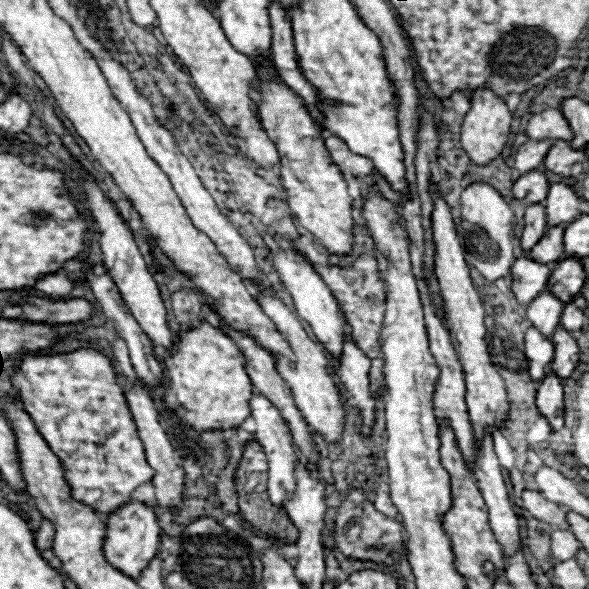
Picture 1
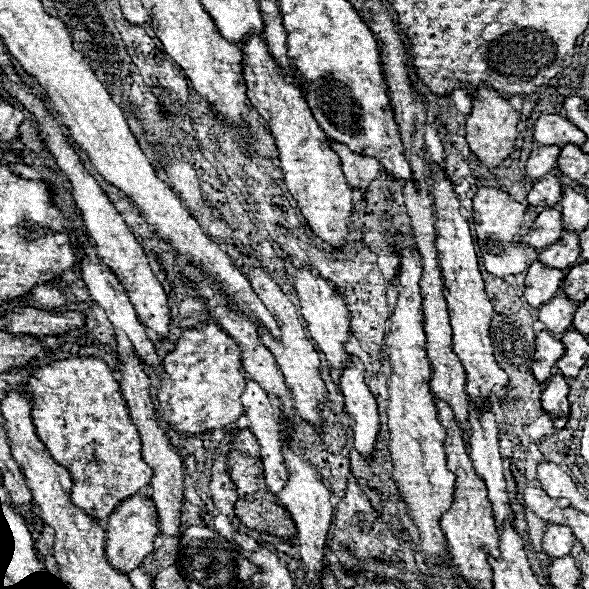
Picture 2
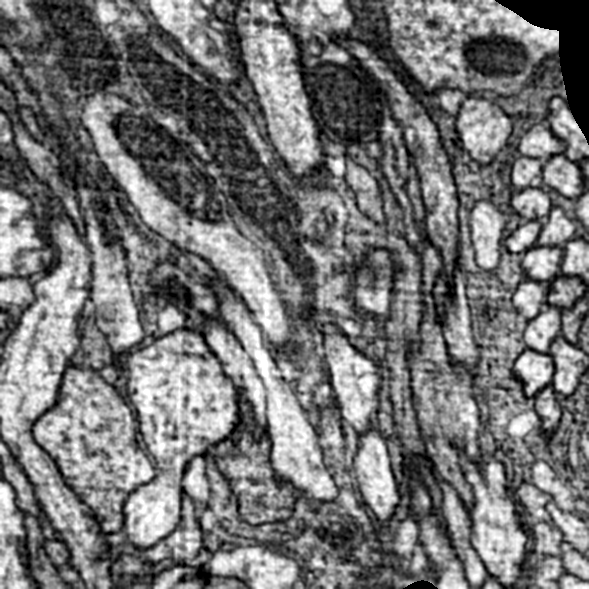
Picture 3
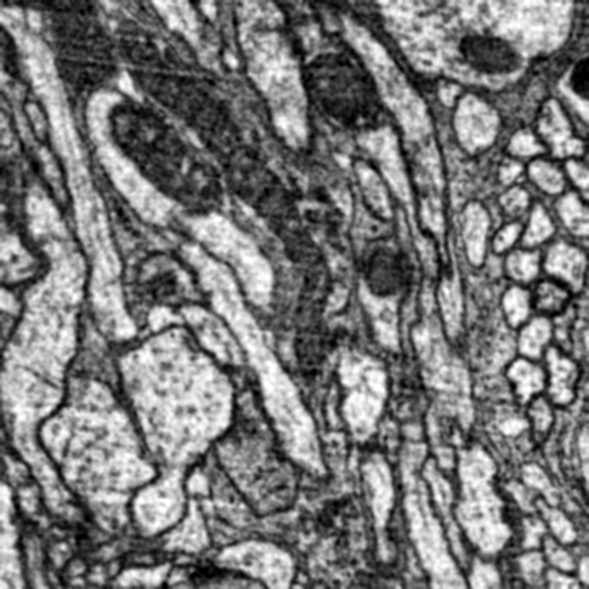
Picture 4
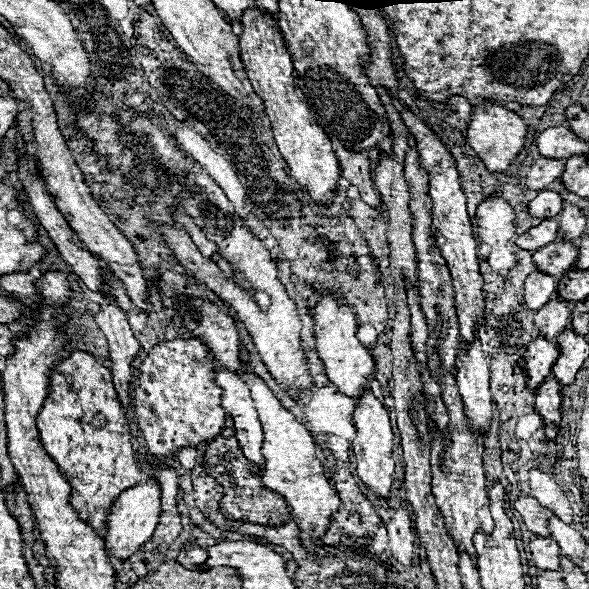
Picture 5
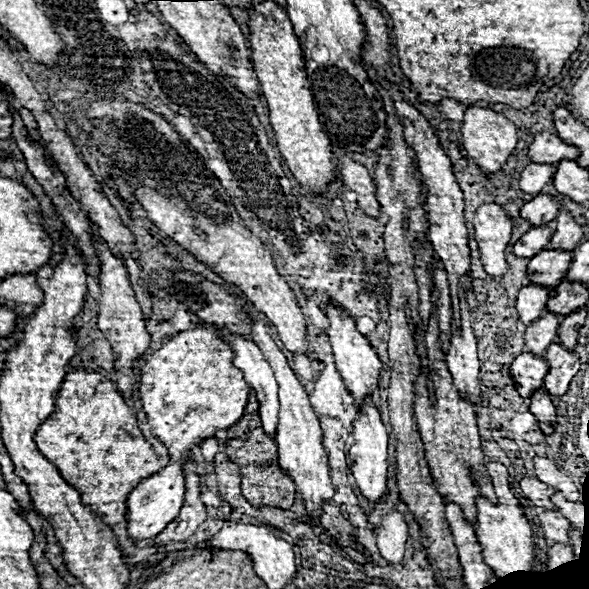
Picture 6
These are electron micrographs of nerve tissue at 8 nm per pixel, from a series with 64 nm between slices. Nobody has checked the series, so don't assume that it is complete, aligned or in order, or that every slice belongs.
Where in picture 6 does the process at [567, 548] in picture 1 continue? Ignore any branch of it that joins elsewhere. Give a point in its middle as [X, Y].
[555, 525]

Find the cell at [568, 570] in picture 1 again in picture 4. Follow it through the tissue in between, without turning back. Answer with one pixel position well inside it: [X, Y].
[532, 565]

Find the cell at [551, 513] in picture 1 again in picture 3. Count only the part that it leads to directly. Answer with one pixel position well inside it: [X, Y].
[530, 496]

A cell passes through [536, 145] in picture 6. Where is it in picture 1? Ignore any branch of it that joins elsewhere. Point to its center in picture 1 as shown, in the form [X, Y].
[549, 125]

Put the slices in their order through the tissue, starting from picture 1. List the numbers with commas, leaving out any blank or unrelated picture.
1, 2, 5, 6, 3, 4

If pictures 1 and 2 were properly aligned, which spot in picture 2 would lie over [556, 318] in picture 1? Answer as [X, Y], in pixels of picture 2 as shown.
[571, 316]

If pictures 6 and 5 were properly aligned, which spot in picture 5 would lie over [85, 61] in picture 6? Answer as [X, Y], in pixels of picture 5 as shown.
[89, 55]

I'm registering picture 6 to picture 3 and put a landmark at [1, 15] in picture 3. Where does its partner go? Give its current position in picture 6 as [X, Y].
[1, 14]

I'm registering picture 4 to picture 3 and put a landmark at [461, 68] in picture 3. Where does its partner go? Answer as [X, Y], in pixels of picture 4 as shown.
[460, 63]

